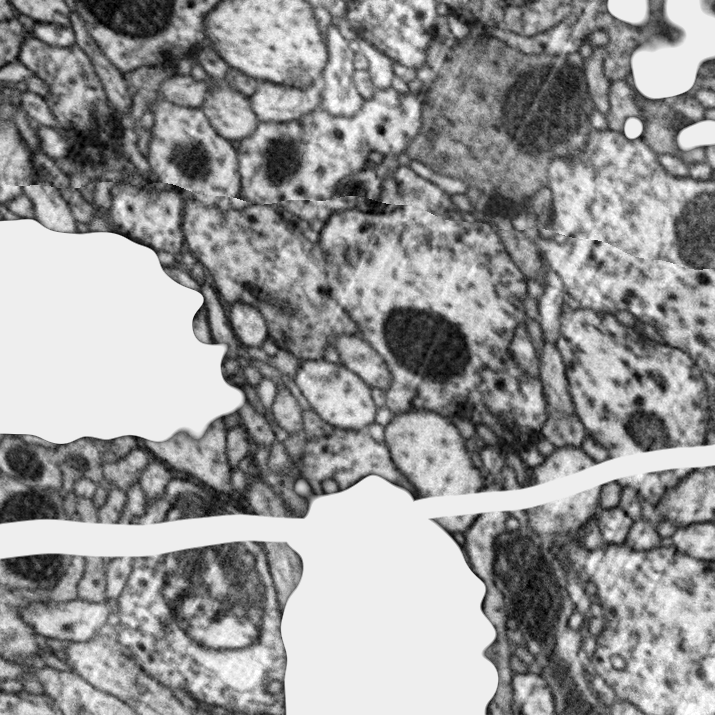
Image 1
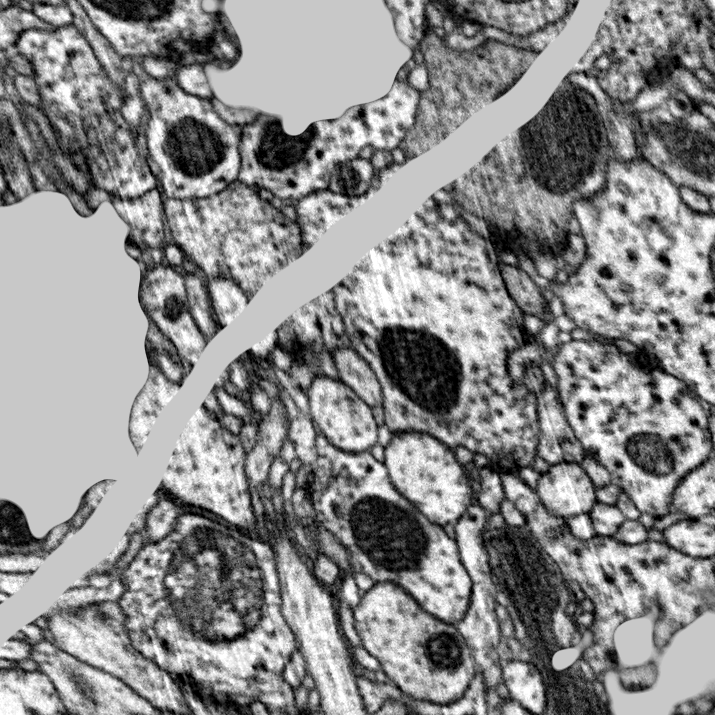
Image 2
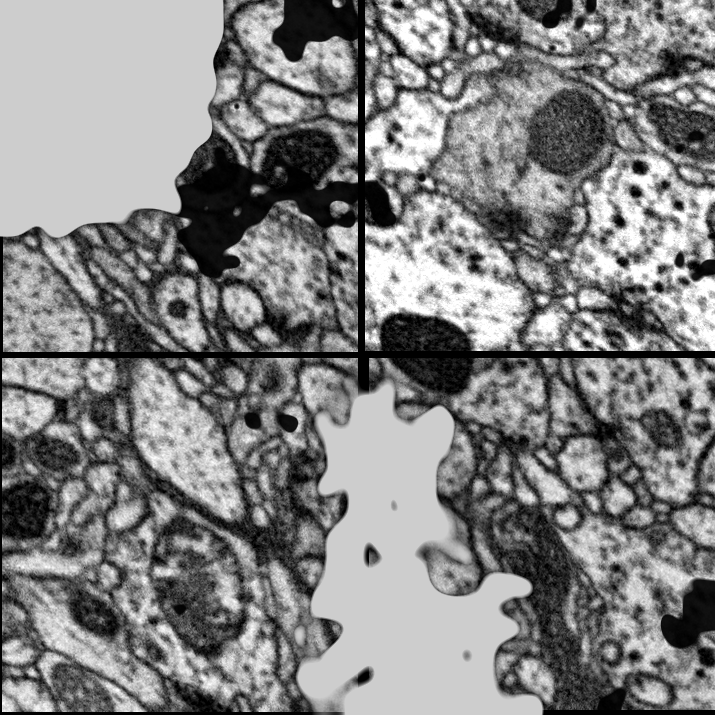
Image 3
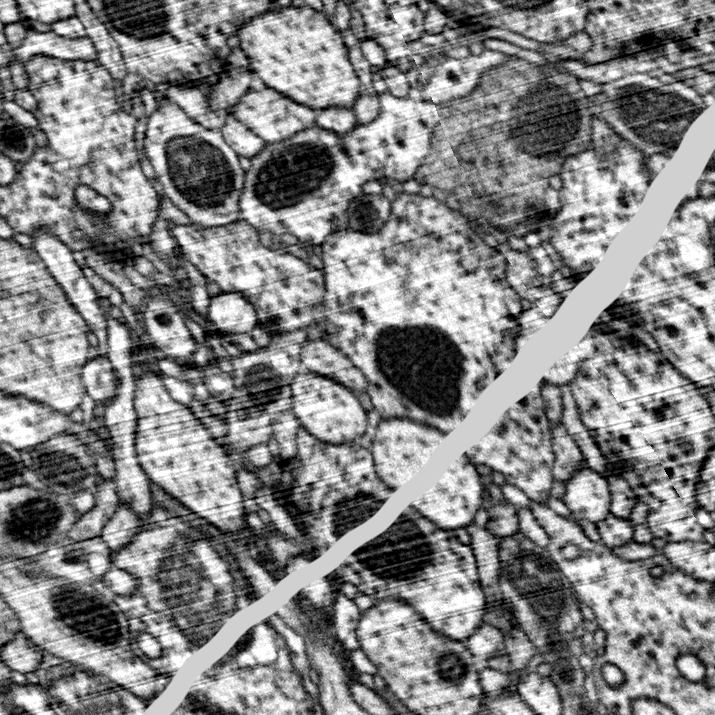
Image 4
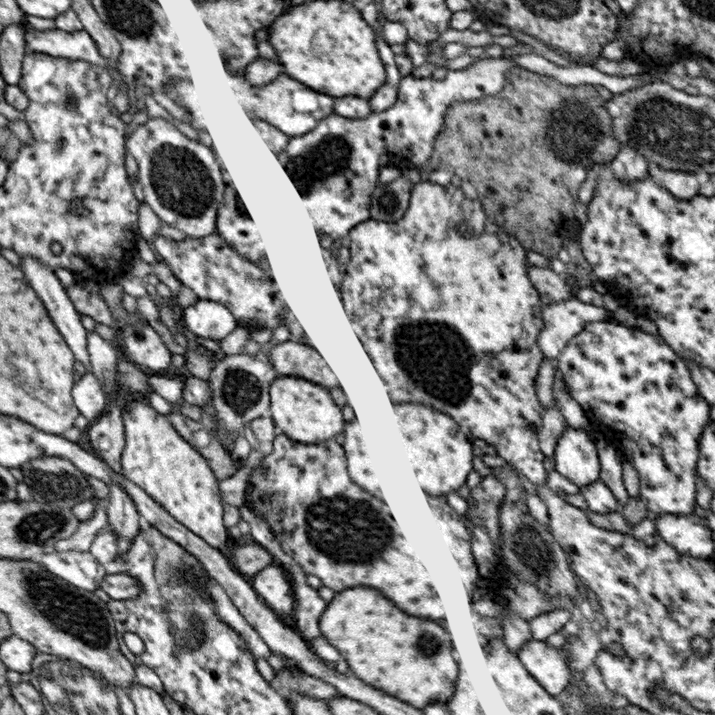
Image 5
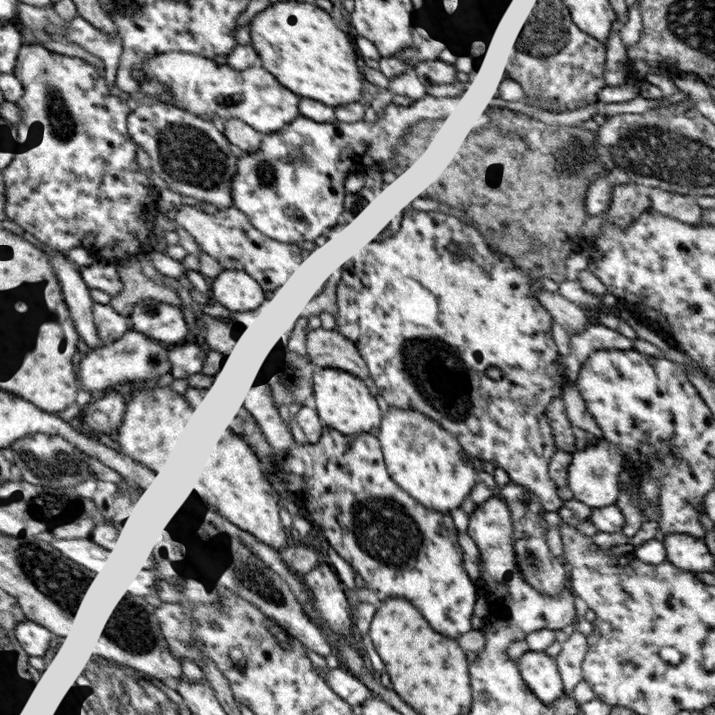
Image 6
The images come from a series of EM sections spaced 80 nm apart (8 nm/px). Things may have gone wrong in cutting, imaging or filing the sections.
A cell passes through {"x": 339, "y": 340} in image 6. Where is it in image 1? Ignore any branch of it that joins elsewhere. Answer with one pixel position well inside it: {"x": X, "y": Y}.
{"x": 356, "y": 354}

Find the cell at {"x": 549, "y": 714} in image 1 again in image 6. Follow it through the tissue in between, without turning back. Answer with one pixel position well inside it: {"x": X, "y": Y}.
{"x": 540, "y": 673}

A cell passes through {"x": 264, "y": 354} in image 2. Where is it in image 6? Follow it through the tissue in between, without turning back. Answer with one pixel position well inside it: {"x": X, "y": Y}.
{"x": 234, "y": 290}

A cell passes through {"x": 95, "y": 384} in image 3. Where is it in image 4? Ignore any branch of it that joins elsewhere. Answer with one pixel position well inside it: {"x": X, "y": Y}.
{"x": 102, "y": 383}

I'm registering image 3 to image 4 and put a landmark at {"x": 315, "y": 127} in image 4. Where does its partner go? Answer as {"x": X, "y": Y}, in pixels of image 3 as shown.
{"x": 319, "y": 116}

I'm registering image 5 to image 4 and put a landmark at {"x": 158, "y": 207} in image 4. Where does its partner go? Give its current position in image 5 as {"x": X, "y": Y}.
{"x": 140, "y": 217}

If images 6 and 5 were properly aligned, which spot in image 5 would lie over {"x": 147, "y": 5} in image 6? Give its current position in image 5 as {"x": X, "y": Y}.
{"x": 148, "y": 22}

